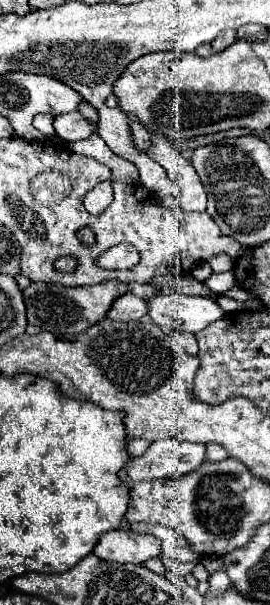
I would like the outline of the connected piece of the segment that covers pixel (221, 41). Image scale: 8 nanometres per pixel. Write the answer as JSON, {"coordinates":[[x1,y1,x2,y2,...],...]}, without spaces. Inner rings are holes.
{"coordinates":[[225,30,225,32,221,32,221,34,211,42,211,46,213,46,215,52,221,52,221,50,225,50,227,46,231,46,235,40,237,40,237,32,235,32,235,30]]}

